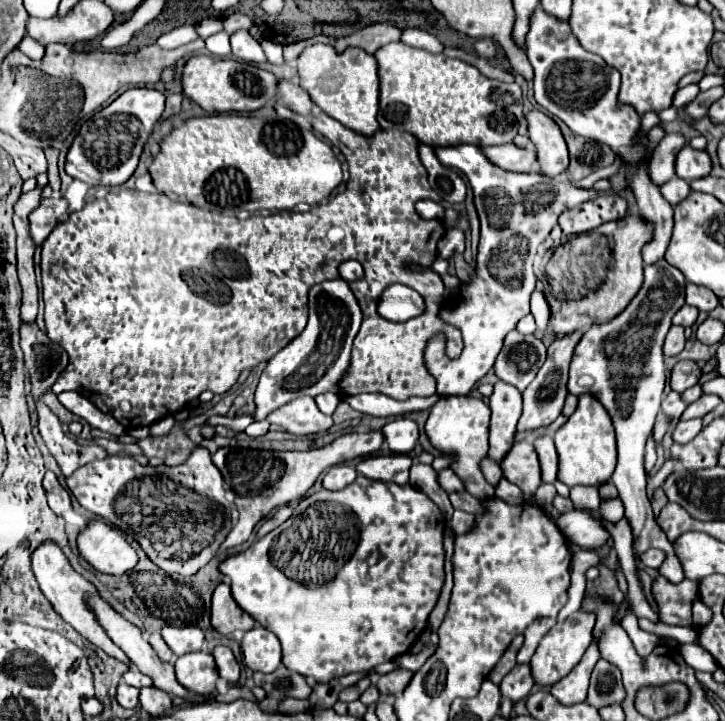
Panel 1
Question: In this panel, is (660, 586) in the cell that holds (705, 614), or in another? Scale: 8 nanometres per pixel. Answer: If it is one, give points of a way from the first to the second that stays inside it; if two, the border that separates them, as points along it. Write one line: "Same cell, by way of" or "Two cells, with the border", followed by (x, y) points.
Two cells, with the border (693, 625), (691, 601), (693, 601), (695, 597), (699, 596)

